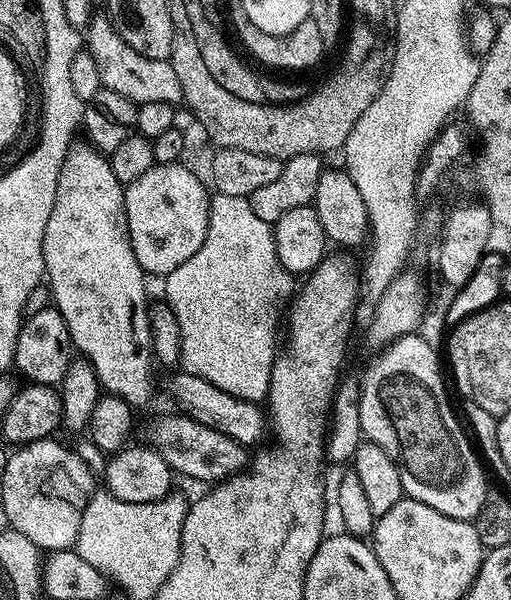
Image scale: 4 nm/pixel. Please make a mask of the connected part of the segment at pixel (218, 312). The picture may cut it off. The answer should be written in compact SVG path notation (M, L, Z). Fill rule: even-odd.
M214 194L209 201L209 224L203 245L199 245L199 253L183 261L179 269L164 276L163 283L164 302L169 304L175 317L179 317L180 366L184 374L201 375L211 381L211 385L252 403L260 404L268 400L275 358L273 309L277 305L277 299L283 298L289 290L294 290L295 279L279 261L273 227L255 214L248 198Z

